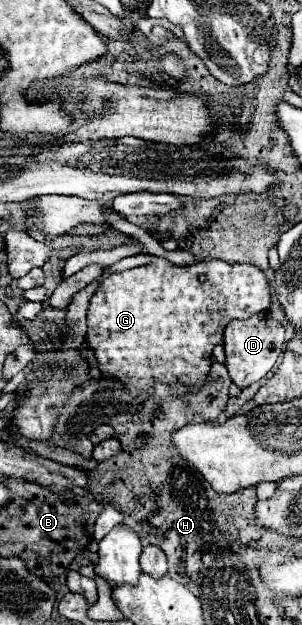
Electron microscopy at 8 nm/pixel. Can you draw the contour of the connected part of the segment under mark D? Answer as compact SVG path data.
M261 311L253 317L249 317L247 321L231 321L225 329L225 355L227 355L227 371L231 381L245 389L249 385L253 385L255 381L263 379L273 365L277 363L281 351L283 351L283 343L285 343L285 329L281 323L277 323L273 319L273 315L269 311Z

